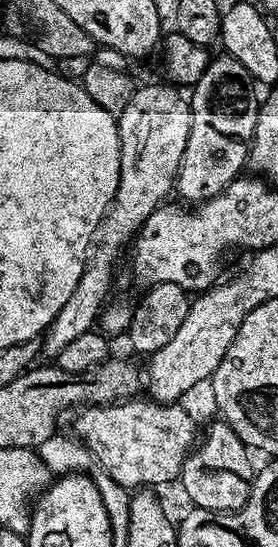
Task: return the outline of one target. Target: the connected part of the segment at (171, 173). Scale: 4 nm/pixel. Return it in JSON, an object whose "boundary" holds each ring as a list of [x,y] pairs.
{"boundary":[[[137,85],[130,102],[118,117],[120,179],[116,195],[98,224],[96,237],[84,261],[84,271],[78,280],[78,288],[74,288],[70,300],[62,304],[62,312],[58,312],[58,316],[43,335],[42,354],[45,359],[56,360],[66,344],[72,343],[78,336],[91,331],[97,325],[109,301],[108,293],[112,290],[120,257],[123,254],[125,257],[130,243],[144,226],[144,221],[169,201],[168,193],[173,193],[182,164],[182,152],[186,152],[186,140],[190,140],[192,108],[189,99],[185,95],[183,98],[180,95],[183,93],[175,85],[163,85]]]}

